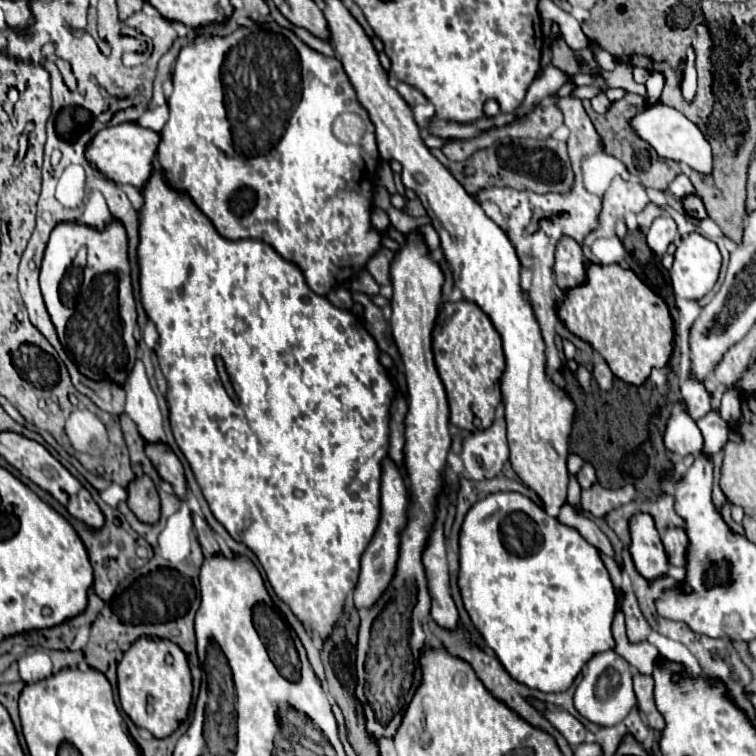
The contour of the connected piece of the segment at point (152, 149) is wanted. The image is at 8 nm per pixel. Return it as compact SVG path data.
M123 122L117 126L107 126L87 144L87 162L103 172L109 180L131 184L141 188L153 170L153 160L159 146L159 134L147 128L141 128L135 122Z

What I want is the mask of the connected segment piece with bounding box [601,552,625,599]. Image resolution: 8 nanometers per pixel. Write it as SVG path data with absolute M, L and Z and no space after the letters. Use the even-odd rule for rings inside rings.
M601 552L601 558L603 558L603 562L605 562L605 566L607 566L607 570L613 582L616 594L621 599L623 599L625 593L622 589L622 573L621 570L619 570L619 566L615 564L615 560L613 560L613 558L609 558L609 556L605 556L603 552Z

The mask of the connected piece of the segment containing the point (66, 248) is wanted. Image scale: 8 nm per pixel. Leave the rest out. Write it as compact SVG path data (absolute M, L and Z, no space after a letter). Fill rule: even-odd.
M111 220L103 230L77 222L61 222L55 226L45 248L39 284L59 340L77 368L93 380L109 378L125 384L137 360L137 312L123 224ZM81 246L87 246L87 262L83 268L73 266Z

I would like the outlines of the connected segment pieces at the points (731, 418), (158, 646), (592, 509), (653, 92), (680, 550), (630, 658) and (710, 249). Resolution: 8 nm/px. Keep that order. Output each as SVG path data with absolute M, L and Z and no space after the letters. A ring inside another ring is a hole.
M727 390L721 400L721 418L727 424L735 424L739 420L739 392L737 390Z
M141 636L117 664L117 688L121 708L135 726L149 730L155 738L165 738L187 718L191 706L191 672L187 656L169 640ZM167 654L173 656L173 664L165 662Z
M595 484L593 488L583 490L581 506L583 506L583 512L589 512L595 518L603 518L613 508L633 500L633 494L635 494L633 486L623 486L619 490L607 490L607 488Z
M655 72L649 76L649 80L645 82L645 88L647 88L647 94L643 98L643 108L649 108L651 104L655 104L659 100L659 94L663 90L663 74Z
M669 528L665 530L665 534L661 536L663 546L665 546L665 554L671 566L671 574L675 576L677 572L683 574L685 572L685 552L687 552L687 534L683 528Z
M617 610L615 620L613 620L613 638L615 638L615 652L619 656L623 656L639 674L653 674L655 668L655 660L659 656L657 648L651 646L649 642L639 642L639 644L631 644L627 640L625 634L625 622L623 622L623 612Z
M689 234L675 250L671 284L679 298L701 300L719 278L721 252L701 234Z

